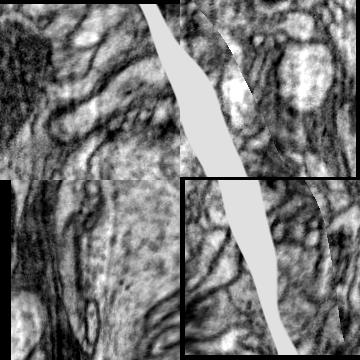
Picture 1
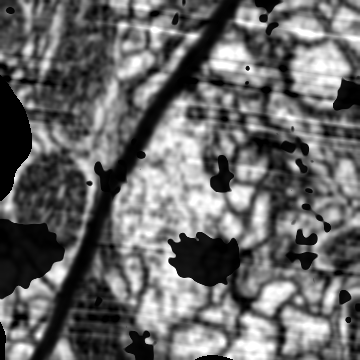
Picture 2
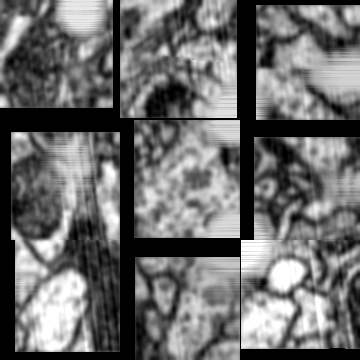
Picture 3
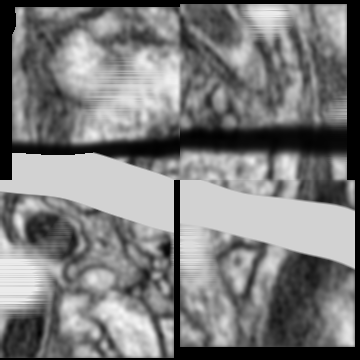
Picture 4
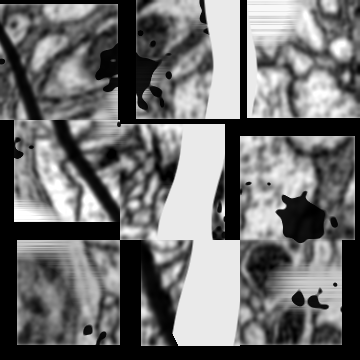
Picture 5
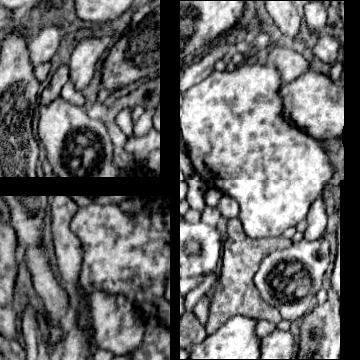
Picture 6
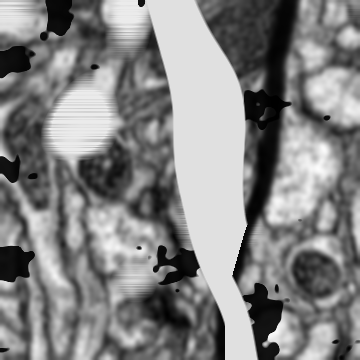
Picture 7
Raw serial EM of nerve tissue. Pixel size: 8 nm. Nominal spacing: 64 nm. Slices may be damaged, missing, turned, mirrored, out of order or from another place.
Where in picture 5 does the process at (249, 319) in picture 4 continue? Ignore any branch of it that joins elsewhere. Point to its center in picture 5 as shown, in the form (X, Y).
(110, 317)

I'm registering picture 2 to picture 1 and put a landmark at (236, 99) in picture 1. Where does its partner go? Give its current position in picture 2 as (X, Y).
(225, 60)

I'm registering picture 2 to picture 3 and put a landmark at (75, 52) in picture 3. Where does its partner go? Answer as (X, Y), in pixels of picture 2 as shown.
(113, 81)

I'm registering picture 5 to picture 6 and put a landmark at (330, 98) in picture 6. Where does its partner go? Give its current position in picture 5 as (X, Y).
(346, 98)

